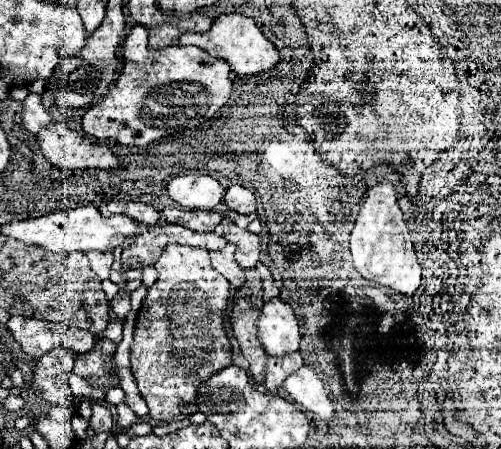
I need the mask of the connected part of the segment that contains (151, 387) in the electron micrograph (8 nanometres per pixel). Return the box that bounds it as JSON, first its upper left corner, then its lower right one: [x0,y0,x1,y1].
[130,245,232,421]

